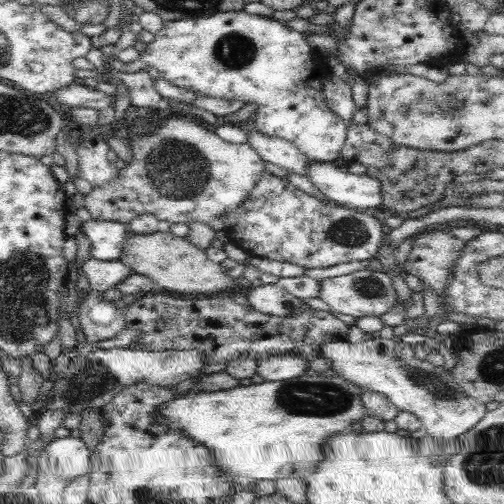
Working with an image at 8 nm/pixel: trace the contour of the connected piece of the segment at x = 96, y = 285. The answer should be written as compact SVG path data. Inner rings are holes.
M90 257L83 261L82 270L90 283L92 292L100 293L114 289L133 274L133 270L118 259L101 261Z

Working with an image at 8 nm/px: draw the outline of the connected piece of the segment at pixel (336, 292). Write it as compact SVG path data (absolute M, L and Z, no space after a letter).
M370 269L358 270L352 274L344 274L336 278L322 280L322 288L318 298L330 305L332 311L348 314L356 318L364 316L382 316L398 304L398 295L394 289L392 277L383 272Z

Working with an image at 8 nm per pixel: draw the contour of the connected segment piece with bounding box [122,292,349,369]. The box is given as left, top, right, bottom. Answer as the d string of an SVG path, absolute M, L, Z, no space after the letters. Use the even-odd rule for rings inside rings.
M161 292L159 294L147 294L144 295L144 298L139 298L135 300L135 302L128 304L128 306L123 305L122 309L124 309L124 315L126 315L126 329L132 329L134 331L142 331L142 336L140 336L140 340L138 342L134 342L134 344L130 344L130 349L136 350L144 350L144 351L189 351L189 350L197 350L202 353L202 357L204 357L204 363L208 364L212 369L220 368L224 363L228 360L236 359L239 355L242 355L244 352L250 352L254 357L258 359L264 358L266 355L272 354L274 351L278 351L283 353L284 351L294 351L294 349L298 348L298 346L302 346L302 344L326 344L332 340L345 340L345 335L348 334L348 325L343 323L337 317L334 317L332 313L328 311L321 311L317 309L304 310L304 312L300 312L300 314L296 314L296 316L288 316L286 317L278 317L278 316L268 316L262 314L261 312L255 311L253 308L246 309L242 307L236 301L233 301L231 298L228 300L222 300L222 298L196 298L196 300L180 300L180 298L172 298L172 294Z

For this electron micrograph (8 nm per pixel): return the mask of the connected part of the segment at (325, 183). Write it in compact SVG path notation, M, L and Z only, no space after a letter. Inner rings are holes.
M311 160L306 176L316 189L330 201L352 210L379 210L382 203L382 185L376 178L351 174L347 167L336 167L334 162Z

